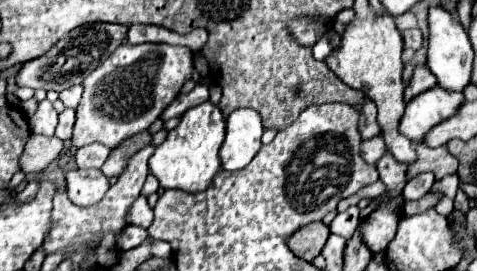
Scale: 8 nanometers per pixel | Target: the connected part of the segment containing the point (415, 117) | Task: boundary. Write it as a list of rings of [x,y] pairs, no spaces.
[[[435,84],[433,88],[417,94],[417,98],[405,104],[405,112],[399,122],[399,132],[413,142],[421,142],[421,138],[433,126],[437,126],[437,122],[451,118],[461,106],[461,102],[461,92],[449,92]]]

